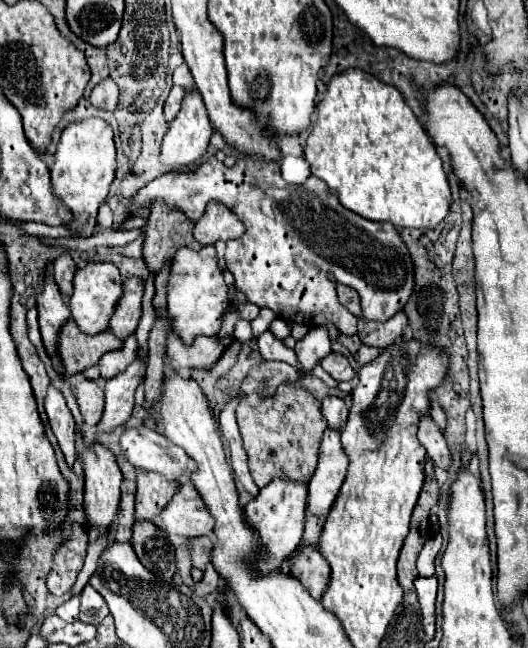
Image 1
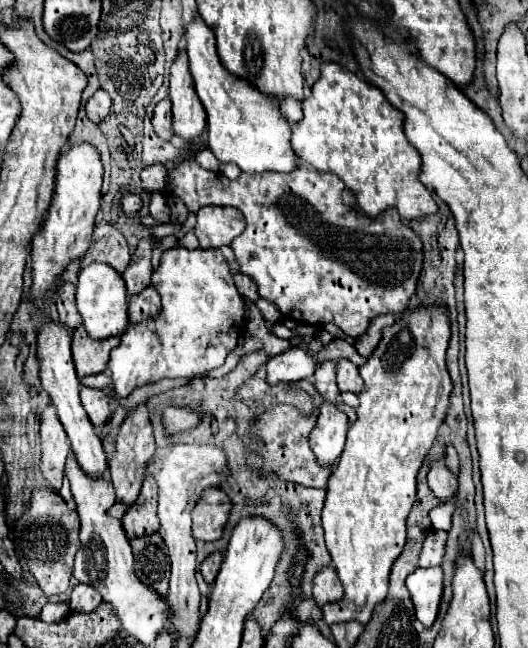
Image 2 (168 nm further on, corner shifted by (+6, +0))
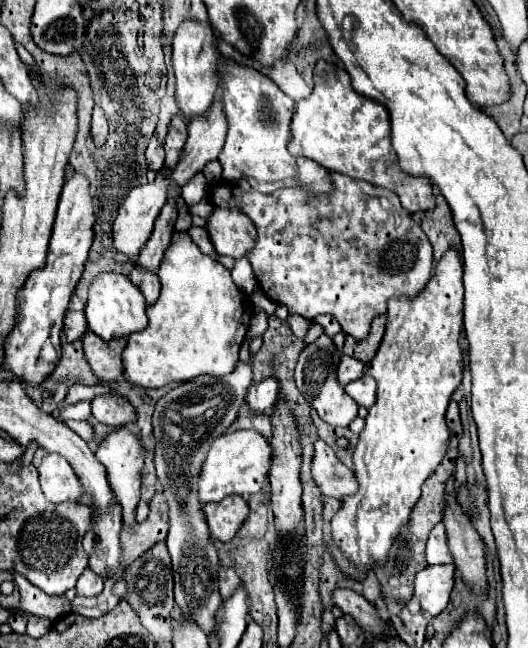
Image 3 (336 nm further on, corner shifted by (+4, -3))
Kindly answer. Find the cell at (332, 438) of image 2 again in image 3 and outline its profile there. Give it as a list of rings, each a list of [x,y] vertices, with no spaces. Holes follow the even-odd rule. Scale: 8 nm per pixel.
[[[321,335],[317,341],[313,341],[311,345],[307,345],[303,349],[299,363],[297,363],[297,369],[295,369],[295,381],[297,381],[297,389],[301,393],[313,393],[311,405],[315,407],[315,411],[319,413],[319,417],[325,423],[337,425],[337,427],[349,427],[349,423],[357,417],[357,403],[337,383],[335,369],[337,369],[339,359],[341,359],[341,355],[339,355],[337,347],[333,345],[331,337]]]

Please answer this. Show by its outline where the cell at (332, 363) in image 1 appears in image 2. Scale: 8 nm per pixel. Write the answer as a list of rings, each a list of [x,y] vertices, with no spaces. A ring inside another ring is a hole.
[[[339,360],[337,364],[337,386],[341,392],[357,394],[363,390],[363,378],[359,376],[359,368],[349,360]]]

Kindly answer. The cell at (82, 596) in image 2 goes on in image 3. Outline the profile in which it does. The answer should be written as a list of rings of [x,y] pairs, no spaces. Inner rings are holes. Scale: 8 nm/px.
[[[85,569],[83,575],[79,577],[75,589],[77,589],[77,595],[81,595],[81,597],[95,597],[103,591],[103,581],[99,579],[99,575],[93,575],[93,571]]]

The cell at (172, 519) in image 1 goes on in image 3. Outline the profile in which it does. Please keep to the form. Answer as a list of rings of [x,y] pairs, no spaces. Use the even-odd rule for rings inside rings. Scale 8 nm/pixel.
[[[229,495],[219,503],[205,503],[203,515],[209,525],[211,539],[227,543],[243,525],[245,517],[249,515],[249,507],[241,495]]]

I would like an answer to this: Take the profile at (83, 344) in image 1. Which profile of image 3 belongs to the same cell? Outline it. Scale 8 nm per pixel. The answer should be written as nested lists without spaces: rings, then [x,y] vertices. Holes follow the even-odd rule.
[[[91,331],[83,335],[83,351],[85,359],[99,381],[119,381],[121,379],[121,351],[125,347],[125,339],[103,341],[97,339]]]

